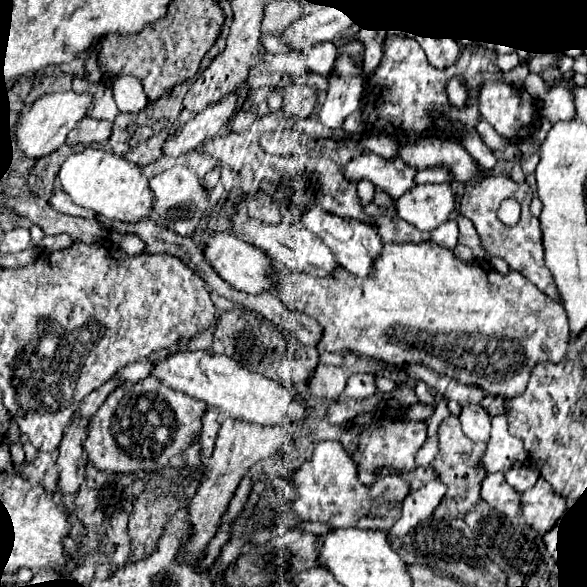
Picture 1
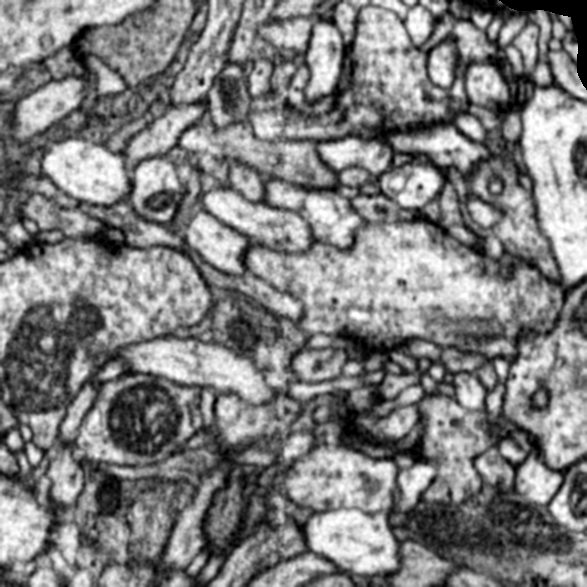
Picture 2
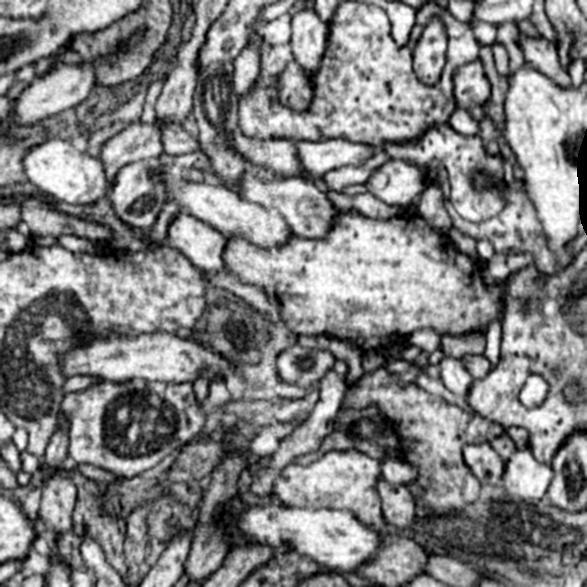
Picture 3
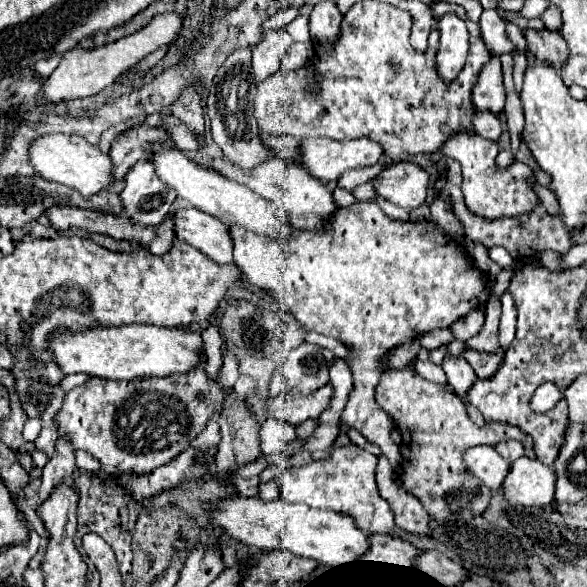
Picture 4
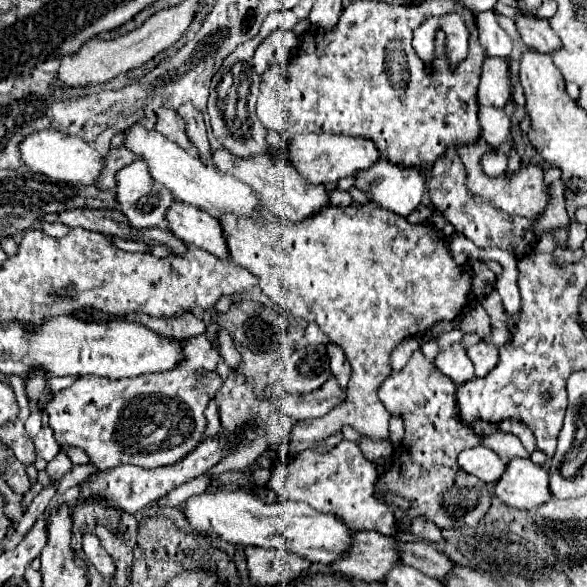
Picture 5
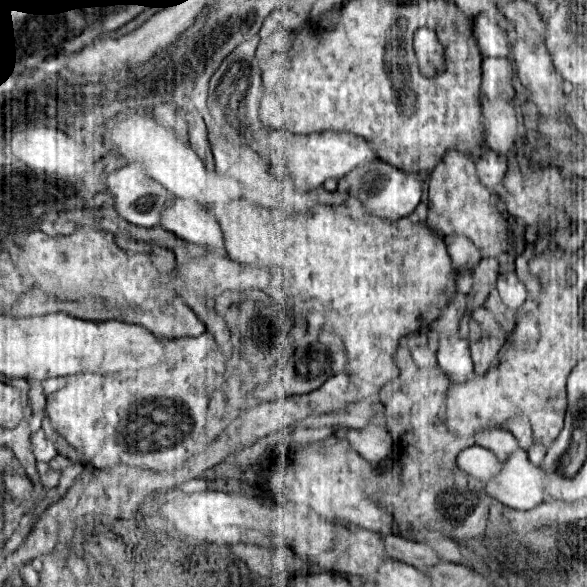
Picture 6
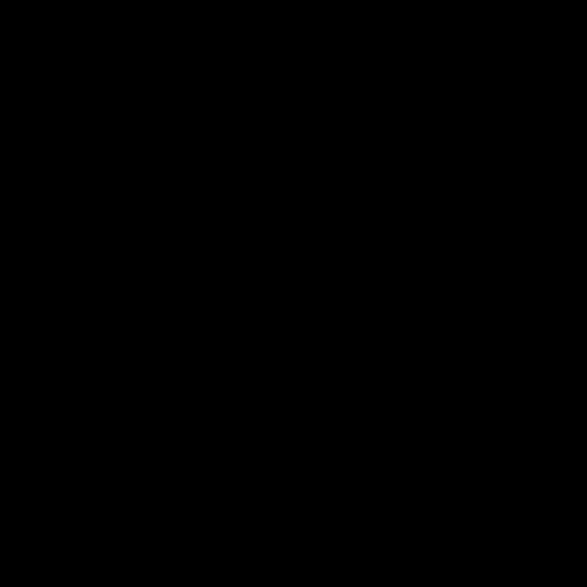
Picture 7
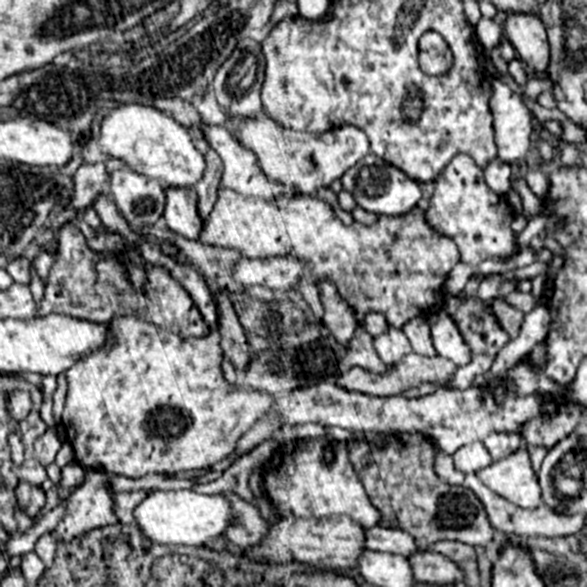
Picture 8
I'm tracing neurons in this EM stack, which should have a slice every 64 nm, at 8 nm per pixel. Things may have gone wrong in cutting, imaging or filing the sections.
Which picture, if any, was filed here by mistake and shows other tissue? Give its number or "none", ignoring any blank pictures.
none

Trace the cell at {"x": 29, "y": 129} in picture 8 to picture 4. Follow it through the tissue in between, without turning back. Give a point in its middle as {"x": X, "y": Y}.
{"x": 69, "y": 160}

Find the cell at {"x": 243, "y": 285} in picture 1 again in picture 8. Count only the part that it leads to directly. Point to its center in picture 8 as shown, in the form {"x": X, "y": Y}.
{"x": 182, "y": 216}

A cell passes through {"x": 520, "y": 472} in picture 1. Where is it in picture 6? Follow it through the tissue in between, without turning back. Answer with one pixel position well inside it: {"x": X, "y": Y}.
{"x": 501, "y": 441}

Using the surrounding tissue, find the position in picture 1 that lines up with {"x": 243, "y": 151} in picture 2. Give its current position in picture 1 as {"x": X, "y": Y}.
{"x": 259, "y": 165}

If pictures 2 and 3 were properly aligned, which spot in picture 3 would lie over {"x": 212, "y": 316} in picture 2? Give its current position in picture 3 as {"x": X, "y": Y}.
{"x": 201, "y": 318}

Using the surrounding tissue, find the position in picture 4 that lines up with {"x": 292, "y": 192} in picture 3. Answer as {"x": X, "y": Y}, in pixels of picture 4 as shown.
{"x": 306, "y": 192}

